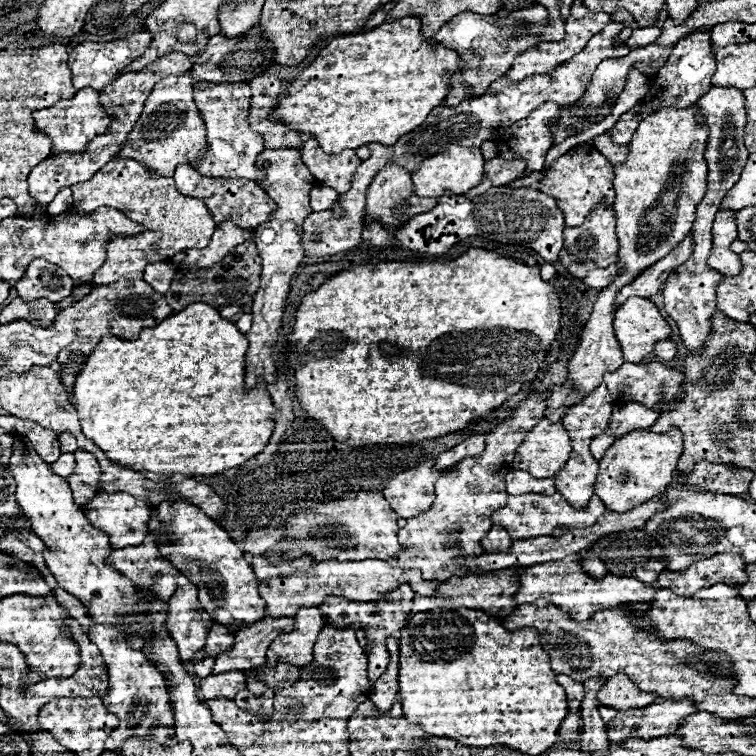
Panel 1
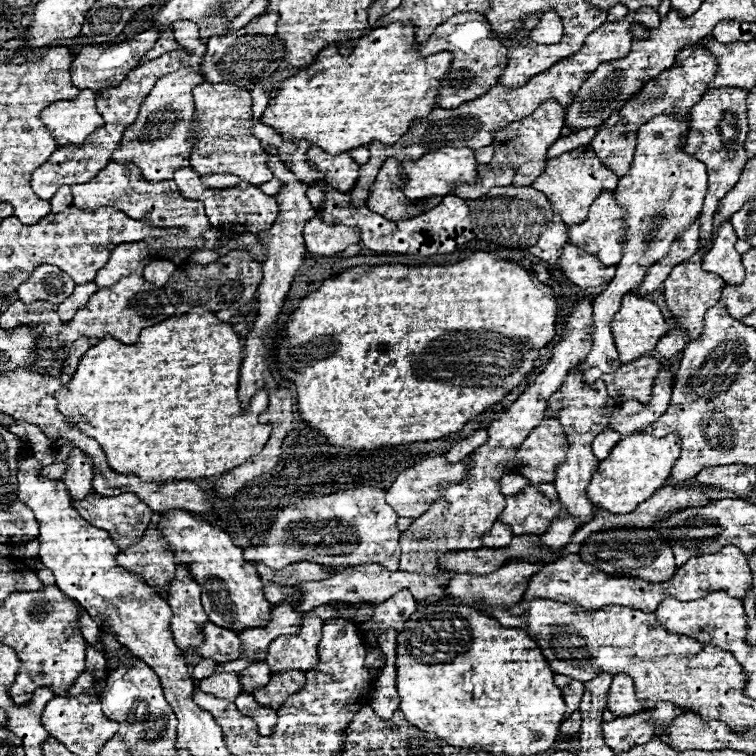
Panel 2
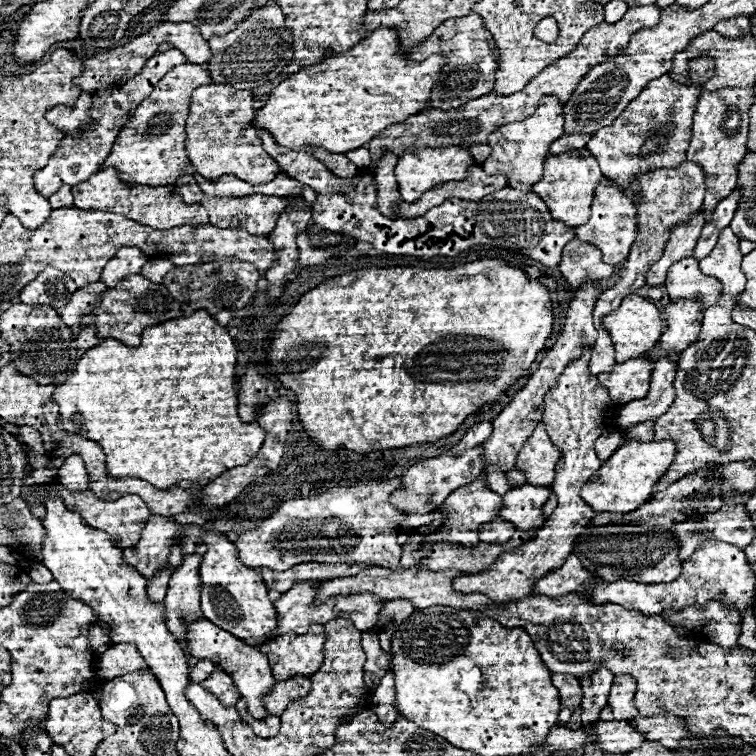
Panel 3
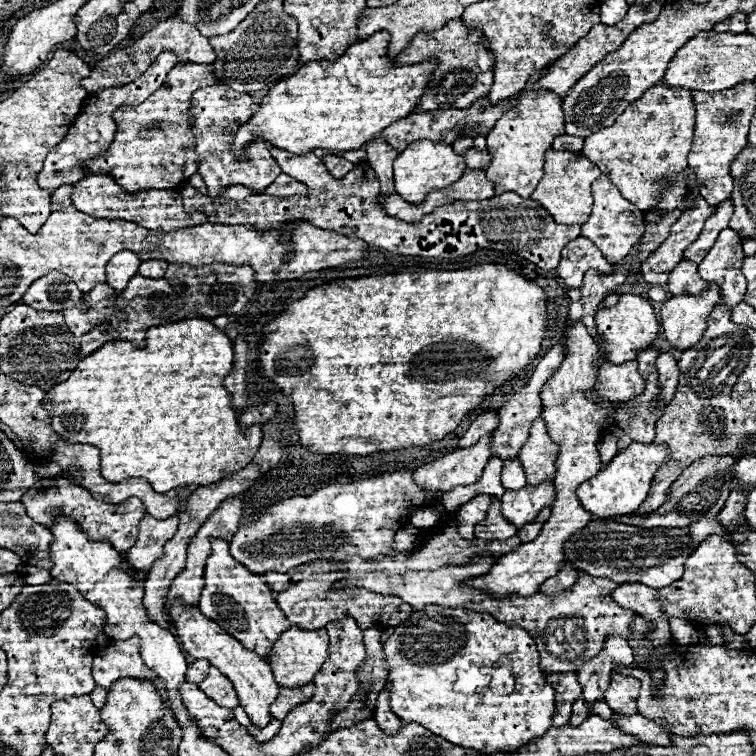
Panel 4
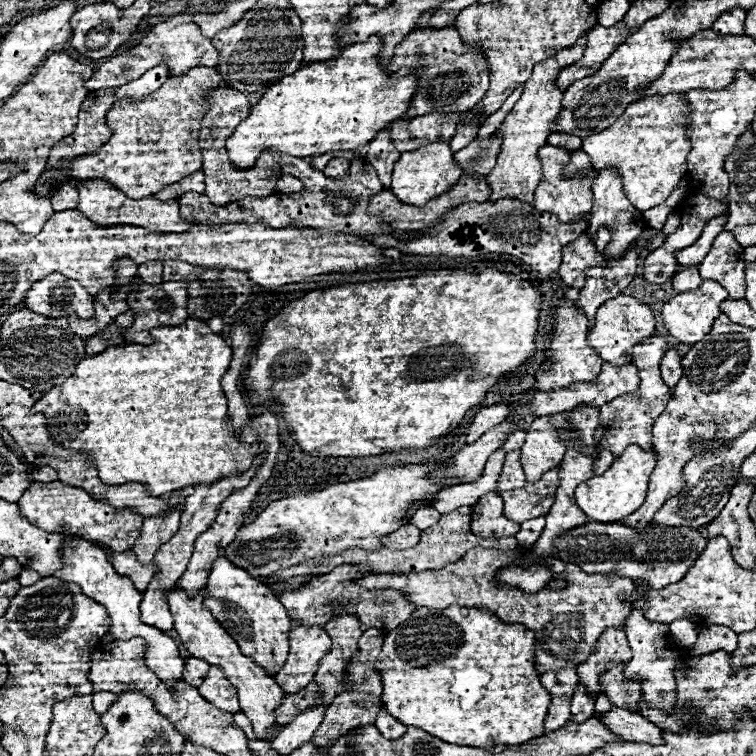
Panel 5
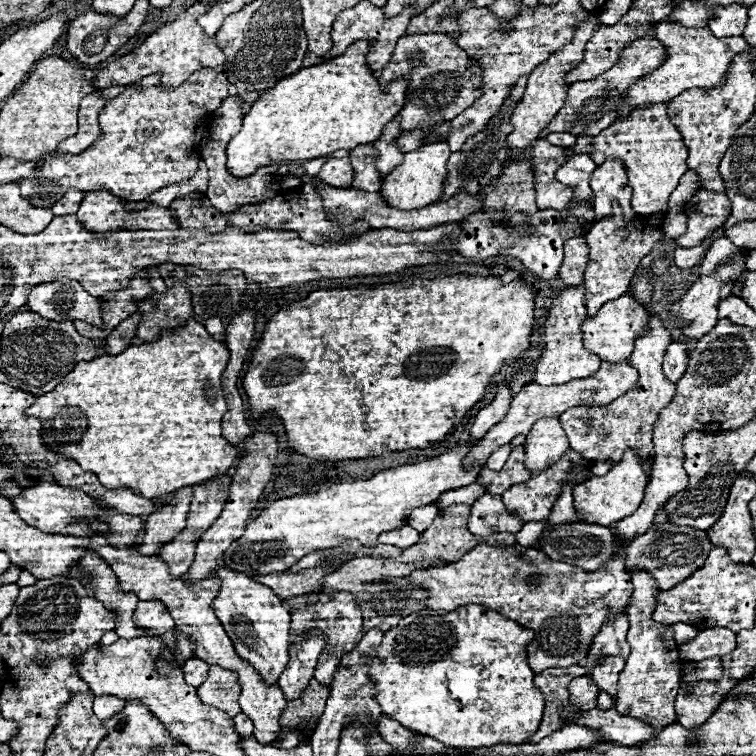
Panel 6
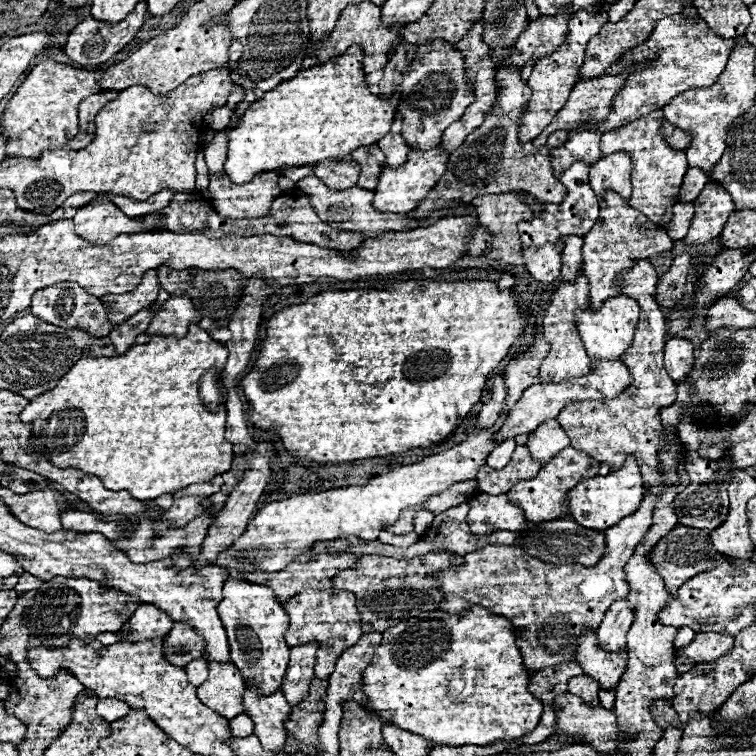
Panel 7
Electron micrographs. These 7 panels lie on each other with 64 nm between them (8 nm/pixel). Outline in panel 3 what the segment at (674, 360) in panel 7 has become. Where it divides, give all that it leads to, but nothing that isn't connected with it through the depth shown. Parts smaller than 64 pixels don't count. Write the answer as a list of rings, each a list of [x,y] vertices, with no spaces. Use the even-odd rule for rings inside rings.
[[[662,356],[654,362],[650,392],[644,400],[632,400],[622,406],[618,416],[614,418],[620,430],[628,430],[638,422],[660,418],[674,402],[674,378],[676,378],[676,364]]]

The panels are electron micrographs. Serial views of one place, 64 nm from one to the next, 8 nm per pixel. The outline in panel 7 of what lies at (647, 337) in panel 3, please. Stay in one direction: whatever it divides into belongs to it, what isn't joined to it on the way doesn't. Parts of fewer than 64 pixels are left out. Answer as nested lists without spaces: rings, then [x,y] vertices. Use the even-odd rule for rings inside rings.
[[[618,294],[616,298],[610,298],[608,302],[604,302],[604,306],[600,306],[600,310],[592,310],[592,308],[576,310],[576,328],[584,340],[588,356],[592,356],[596,360],[604,360],[604,358],[620,360],[622,354],[626,352],[626,348],[632,344],[634,330],[638,324],[638,314],[640,314],[640,306],[636,304],[636,300],[632,300],[630,296],[624,296],[624,294]]]

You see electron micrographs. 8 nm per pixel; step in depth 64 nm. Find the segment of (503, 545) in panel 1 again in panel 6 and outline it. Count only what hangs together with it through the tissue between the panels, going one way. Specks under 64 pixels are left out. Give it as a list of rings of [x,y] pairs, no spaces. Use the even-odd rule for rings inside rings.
[[[482,494],[472,504],[472,512],[468,518],[468,530],[476,536],[490,536],[496,532],[516,534],[524,526],[524,520],[516,518],[496,494]]]

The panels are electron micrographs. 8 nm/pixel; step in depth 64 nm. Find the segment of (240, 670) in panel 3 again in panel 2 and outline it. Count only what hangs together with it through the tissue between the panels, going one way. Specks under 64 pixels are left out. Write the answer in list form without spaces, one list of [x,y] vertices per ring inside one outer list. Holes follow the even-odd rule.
[[[206,622],[204,626],[200,626],[200,630],[204,630],[204,642],[194,650],[198,656],[210,658],[216,664],[218,662],[232,662],[240,656],[242,642],[236,632],[224,630],[212,622]],[[254,662],[252,666],[244,668],[240,674],[240,684],[242,684],[242,692],[254,694],[260,686],[268,684],[270,678],[270,668],[266,662]]]

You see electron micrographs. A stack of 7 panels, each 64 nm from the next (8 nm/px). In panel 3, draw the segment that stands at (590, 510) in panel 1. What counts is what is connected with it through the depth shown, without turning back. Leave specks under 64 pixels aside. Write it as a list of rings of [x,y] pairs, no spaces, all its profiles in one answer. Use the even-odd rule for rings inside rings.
[[[526,484],[526,486],[510,490],[502,498],[504,498],[504,506],[500,510],[500,516],[506,522],[512,522],[518,532],[528,532],[528,530],[538,532],[540,530],[540,526],[546,520],[541,513],[542,506],[550,498],[550,490],[546,486]]]

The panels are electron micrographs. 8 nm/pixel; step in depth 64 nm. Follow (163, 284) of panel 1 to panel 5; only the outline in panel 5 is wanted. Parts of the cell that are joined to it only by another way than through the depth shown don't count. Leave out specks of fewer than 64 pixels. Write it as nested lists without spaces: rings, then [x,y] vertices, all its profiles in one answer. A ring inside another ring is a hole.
[[[152,260],[152,262],[146,262],[142,266],[138,266],[138,274],[144,282],[156,286],[162,282],[162,262],[158,260]]]

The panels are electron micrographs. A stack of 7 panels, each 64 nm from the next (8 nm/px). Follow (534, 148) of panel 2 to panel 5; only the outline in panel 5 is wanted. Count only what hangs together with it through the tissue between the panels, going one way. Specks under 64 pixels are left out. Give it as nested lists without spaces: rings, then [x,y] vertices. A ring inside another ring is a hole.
[[[586,34],[580,40],[576,40],[576,46],[570,46],[568,50],[560,50],[560,54],[540,62],[534,68],[530,80],[524,84],[522,98],[516,102],[516,106],[510,110],[510,114],[494,134],[502,138],[502,148],[498,154],[496,168],[486,176],[486,182],[492,190],[490,202],[496,202],[496,198],[520,198],[522,202],[534,206],[534,192],[540,182],[538,148],[546,144],[548,136],[552,134],[550,124],[558,118],[562,110],[560,102],[564,98],[564,92],[556,86],[556,78],[564,66],[570,66],[572,62],[578,62],[582,58],[584,46],[586,46]]]

